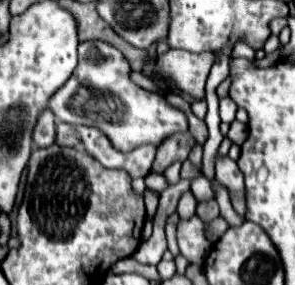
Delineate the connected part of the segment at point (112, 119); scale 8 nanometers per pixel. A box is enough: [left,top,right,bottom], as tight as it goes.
[49,41,187,151]

